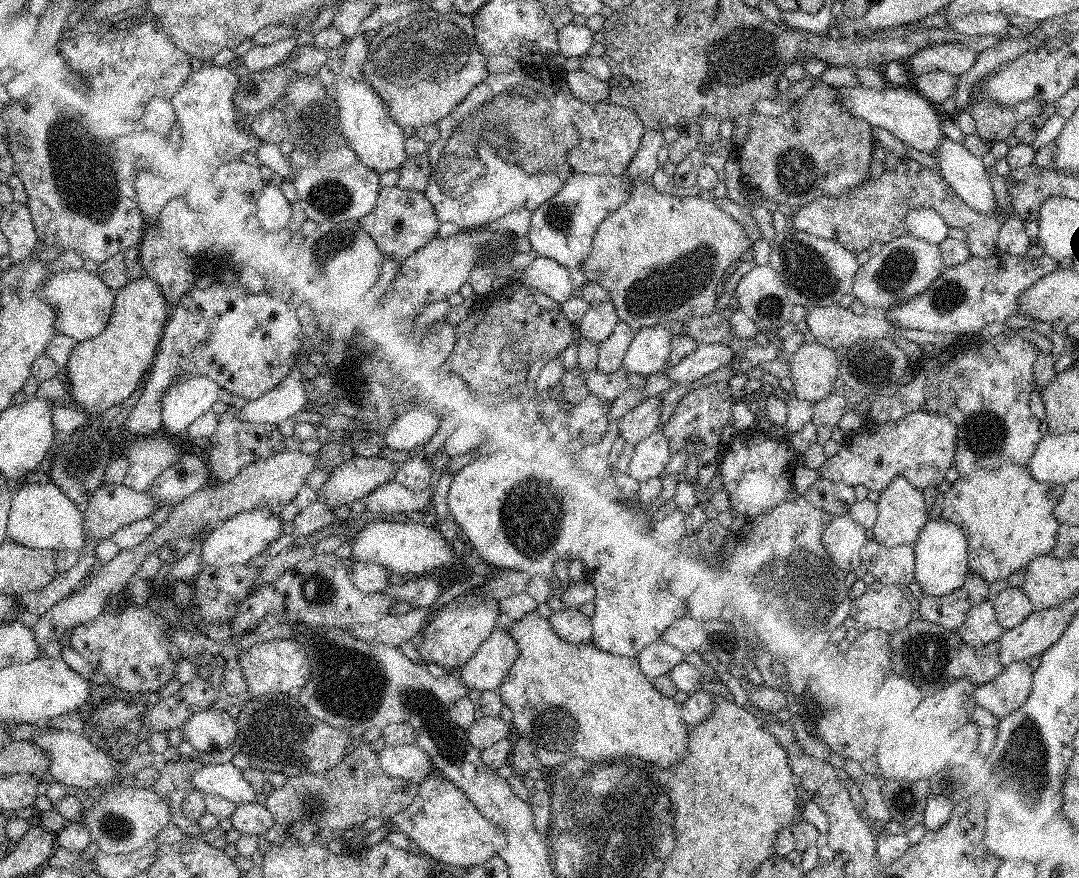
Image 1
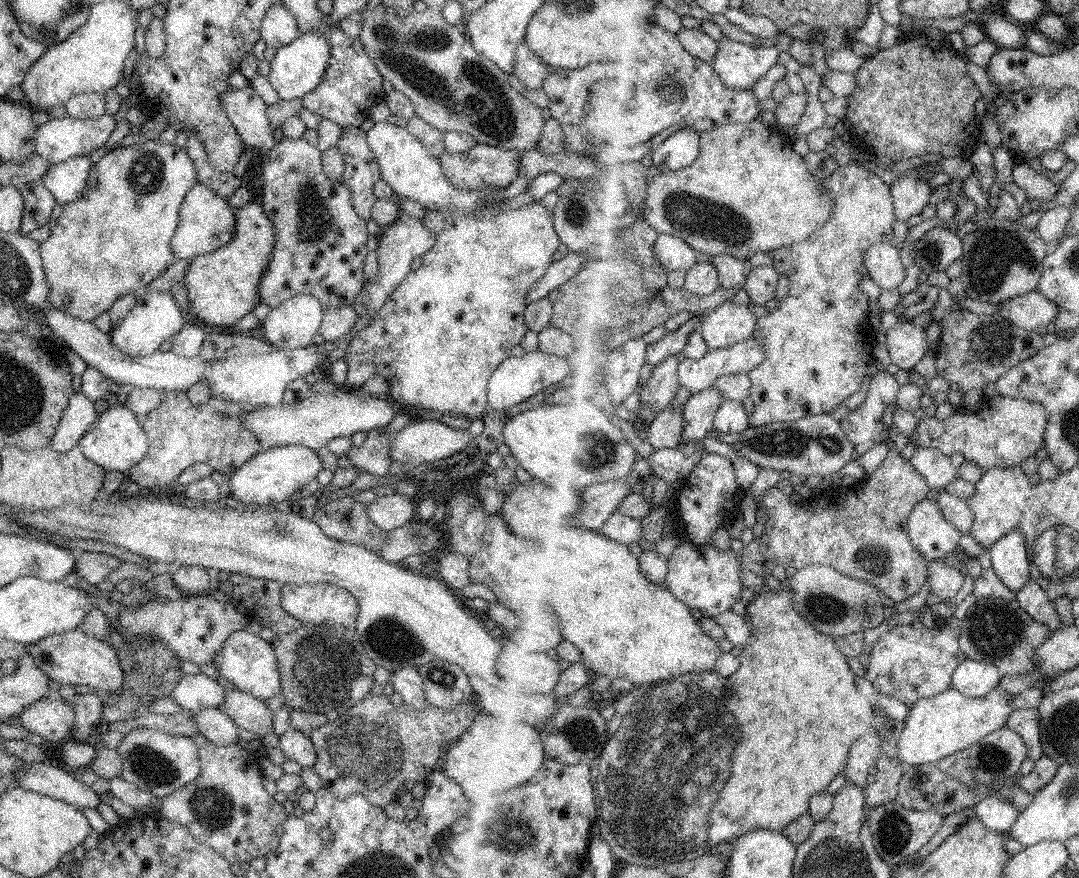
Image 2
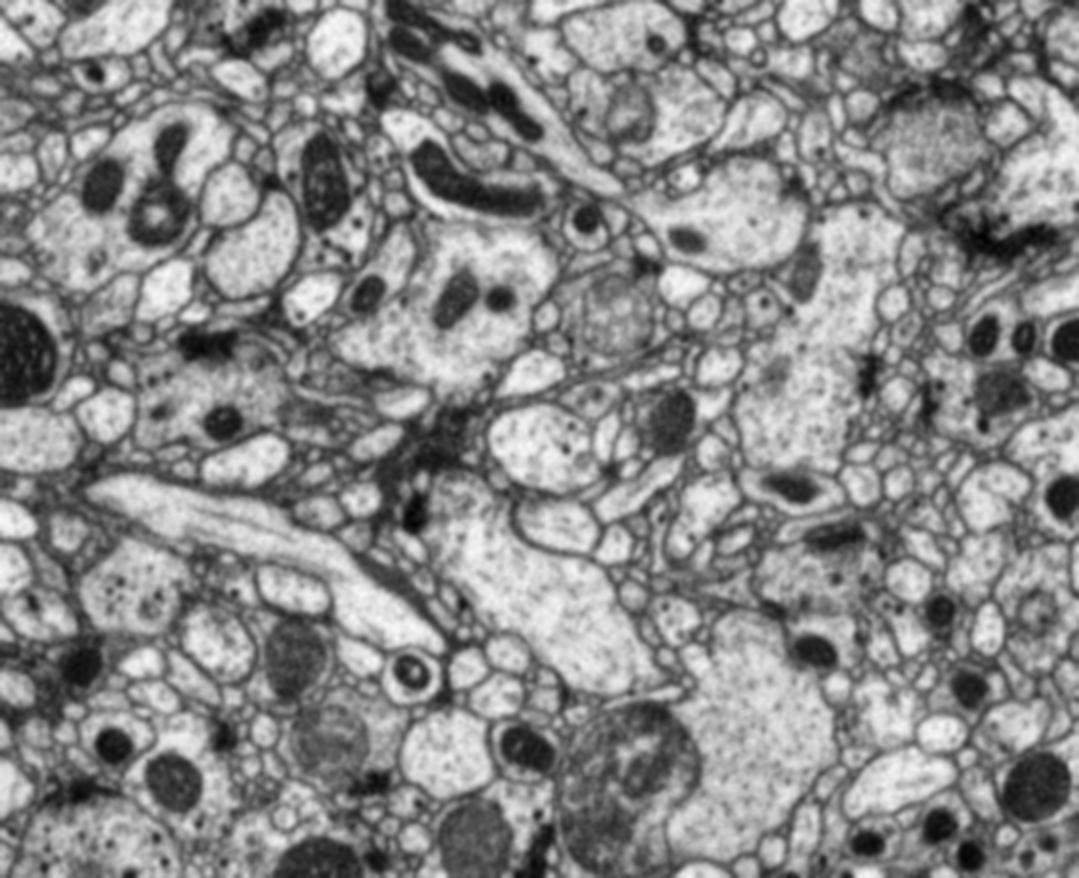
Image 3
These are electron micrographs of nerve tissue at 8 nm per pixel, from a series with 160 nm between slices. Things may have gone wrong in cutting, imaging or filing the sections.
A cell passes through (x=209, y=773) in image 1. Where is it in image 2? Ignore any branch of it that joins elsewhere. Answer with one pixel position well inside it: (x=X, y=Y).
(x=195, y=692)

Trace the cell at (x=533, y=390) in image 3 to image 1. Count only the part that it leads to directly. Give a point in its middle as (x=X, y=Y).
(x=414, y=428)

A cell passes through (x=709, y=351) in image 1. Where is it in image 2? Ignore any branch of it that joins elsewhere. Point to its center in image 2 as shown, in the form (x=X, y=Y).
(x=695, y=376)

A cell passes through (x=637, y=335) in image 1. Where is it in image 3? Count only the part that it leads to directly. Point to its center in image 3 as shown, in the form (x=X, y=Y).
(x=716, y=367)

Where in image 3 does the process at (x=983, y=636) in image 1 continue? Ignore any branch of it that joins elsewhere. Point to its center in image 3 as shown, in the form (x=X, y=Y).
(x=1076, y=681)

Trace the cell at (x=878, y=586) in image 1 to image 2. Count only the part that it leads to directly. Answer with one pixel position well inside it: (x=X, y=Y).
(x=945, y=582)

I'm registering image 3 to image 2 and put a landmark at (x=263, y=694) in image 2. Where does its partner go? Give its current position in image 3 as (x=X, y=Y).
(x=235, y=676)

